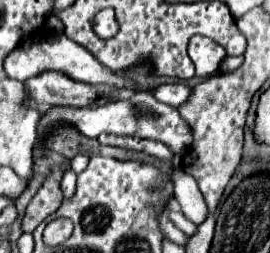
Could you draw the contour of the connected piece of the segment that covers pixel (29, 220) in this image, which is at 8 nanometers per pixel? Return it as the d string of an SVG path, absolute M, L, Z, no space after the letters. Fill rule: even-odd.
M65 163L63 167L57 167L43 183L43 187L37 191L37 195L31 199L31 203L27 205L25 217L23 217L23 231L33 233L33 229L47 219L51 213L57 211L59 203L63 201L63 193L59 189L59 181L63 171L69 167L69 163Z

